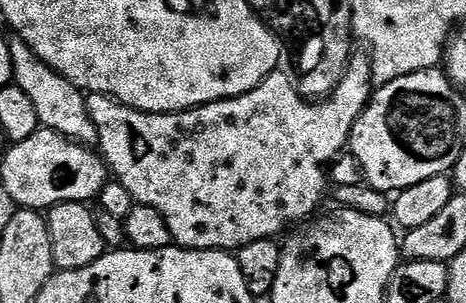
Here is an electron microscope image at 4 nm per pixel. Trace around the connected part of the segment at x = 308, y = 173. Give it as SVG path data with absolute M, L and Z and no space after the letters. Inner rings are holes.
M353 52L352 60L348 63L348 70L338 83L335 93L323 99L309 99L302 96L296 89L295 80L287 77L283 71L271 73L265 81L254 91L246 91L246 95L238 95L234 99L206 103L197 109L187 109L181 113L143 113L129 105L123 105L121 101L115 101L113 97L107 97L105 93L88 93L87 104L90 119L98 131L98 152L104 158L104 164L108 166L111 176L130 191L130 195L136 200L137 205L154 207L162 219L166 219L166 227L170 227L170 235L173 242L182 249L222 249L225 251L238 251L246 247L246 243L258 243L258 239L276 239L283 229L291 230L295 221L304 223L313 216L312 213L324 201L324 192L330 189L330 166L341 153L349 148L354 131L354 123L362 115L362 111L372 100L374 82L372 80L372 59L367 52Z

